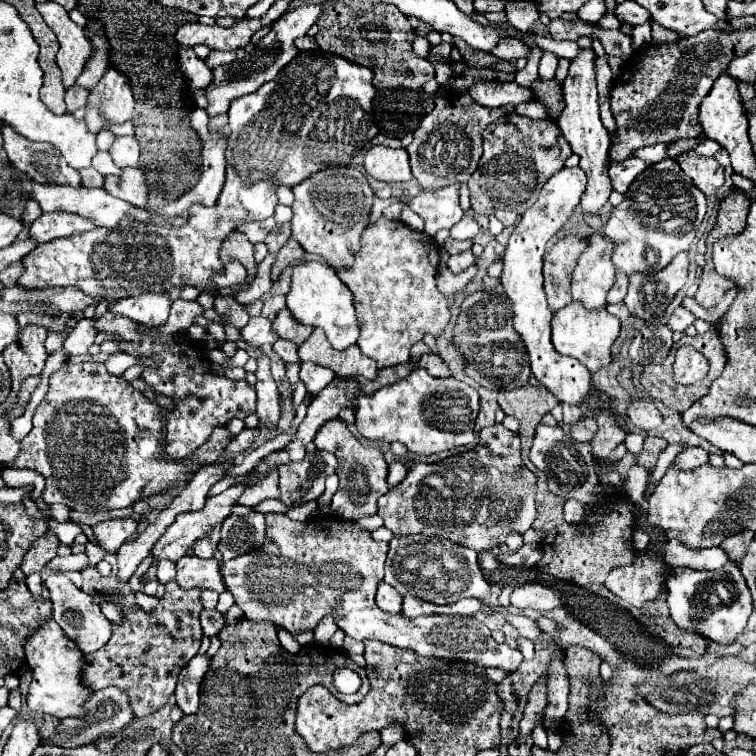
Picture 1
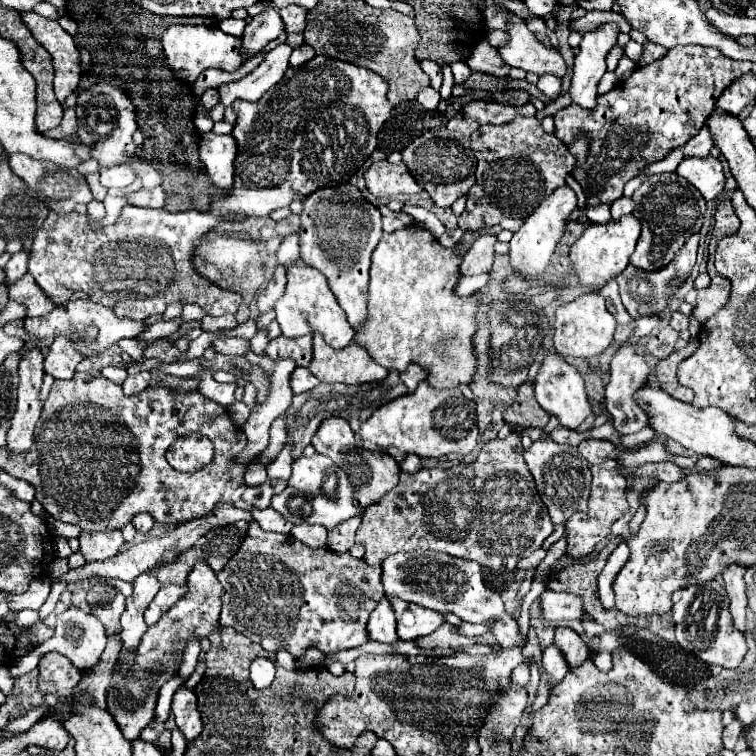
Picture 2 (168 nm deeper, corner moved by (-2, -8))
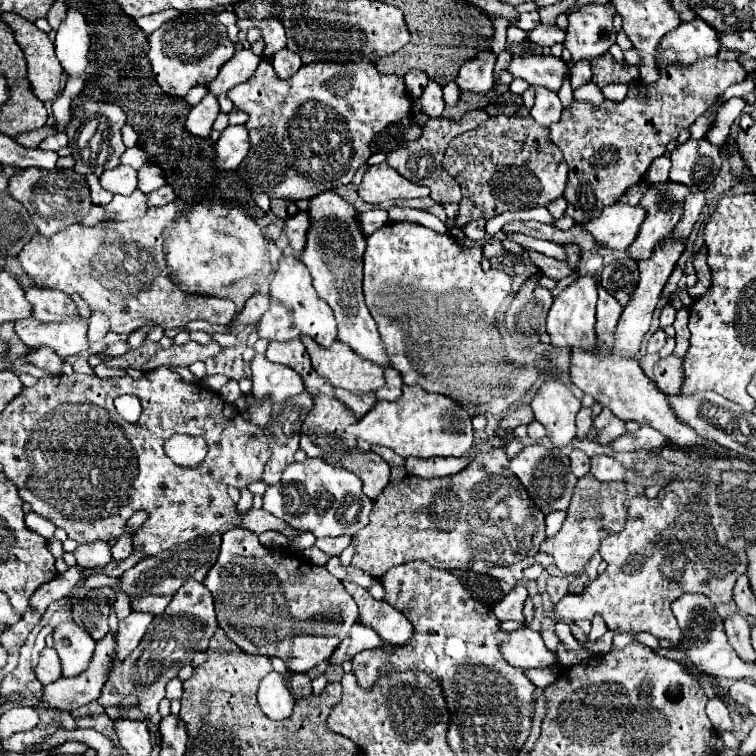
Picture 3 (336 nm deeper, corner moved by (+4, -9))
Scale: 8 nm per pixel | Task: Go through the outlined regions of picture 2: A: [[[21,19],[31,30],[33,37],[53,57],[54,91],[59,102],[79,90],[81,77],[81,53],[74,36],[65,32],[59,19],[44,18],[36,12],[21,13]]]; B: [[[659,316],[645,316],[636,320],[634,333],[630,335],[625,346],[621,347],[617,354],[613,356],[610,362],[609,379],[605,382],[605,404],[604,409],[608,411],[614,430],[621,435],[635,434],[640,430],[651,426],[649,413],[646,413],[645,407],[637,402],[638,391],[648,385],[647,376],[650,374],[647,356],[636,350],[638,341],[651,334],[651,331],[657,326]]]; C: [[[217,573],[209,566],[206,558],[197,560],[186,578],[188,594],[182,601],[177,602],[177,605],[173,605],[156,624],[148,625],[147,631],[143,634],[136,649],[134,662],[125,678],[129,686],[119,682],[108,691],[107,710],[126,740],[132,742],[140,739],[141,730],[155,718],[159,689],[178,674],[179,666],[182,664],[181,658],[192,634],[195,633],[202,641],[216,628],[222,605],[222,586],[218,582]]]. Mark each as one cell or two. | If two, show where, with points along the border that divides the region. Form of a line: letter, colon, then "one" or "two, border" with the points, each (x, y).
A: one
B: one
C: one

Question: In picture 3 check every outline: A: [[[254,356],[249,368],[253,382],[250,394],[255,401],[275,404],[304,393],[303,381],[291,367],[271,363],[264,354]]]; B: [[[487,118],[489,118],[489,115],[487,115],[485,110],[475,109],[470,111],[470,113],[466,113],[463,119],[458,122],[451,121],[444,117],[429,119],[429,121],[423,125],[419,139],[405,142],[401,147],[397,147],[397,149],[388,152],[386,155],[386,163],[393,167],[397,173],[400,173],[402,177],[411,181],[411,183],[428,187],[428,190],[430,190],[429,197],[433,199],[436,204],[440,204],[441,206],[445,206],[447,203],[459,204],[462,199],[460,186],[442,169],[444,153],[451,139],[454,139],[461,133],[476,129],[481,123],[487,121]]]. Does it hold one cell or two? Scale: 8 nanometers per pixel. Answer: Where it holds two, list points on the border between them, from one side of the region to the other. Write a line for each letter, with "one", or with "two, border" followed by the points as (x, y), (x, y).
A: one
B: one

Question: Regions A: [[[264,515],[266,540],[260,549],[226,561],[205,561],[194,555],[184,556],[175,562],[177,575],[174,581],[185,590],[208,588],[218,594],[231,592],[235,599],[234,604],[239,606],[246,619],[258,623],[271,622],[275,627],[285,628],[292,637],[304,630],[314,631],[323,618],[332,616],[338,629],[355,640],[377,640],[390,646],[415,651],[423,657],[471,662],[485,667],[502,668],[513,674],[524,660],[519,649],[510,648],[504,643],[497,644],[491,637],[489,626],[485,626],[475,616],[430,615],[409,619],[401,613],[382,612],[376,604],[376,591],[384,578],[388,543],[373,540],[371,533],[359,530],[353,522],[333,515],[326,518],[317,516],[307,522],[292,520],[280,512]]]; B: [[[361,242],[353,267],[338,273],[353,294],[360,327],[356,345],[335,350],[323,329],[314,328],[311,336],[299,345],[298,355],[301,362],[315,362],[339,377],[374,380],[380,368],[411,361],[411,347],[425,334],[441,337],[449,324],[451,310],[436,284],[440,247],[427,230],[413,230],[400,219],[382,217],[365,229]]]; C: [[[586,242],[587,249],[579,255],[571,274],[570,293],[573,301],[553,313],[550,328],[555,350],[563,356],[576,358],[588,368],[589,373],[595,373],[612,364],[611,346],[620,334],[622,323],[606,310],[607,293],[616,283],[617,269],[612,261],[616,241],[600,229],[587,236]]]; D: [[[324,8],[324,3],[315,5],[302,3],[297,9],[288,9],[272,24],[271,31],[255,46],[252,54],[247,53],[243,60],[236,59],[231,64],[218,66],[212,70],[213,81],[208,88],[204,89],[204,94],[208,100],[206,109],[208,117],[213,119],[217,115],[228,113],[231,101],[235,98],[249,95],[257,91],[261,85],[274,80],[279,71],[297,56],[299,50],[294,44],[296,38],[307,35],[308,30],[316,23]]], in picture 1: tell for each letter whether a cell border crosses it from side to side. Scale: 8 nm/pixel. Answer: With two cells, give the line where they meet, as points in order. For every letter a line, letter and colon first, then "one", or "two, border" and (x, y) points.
A: two, border (218, 561), (218, 569), (226, 590)
B: two, border (355, 345), (368, 355), (380, 367)
C: two, border (573, 300), (580, 301), (588, 309), (605, 309)
D: one

